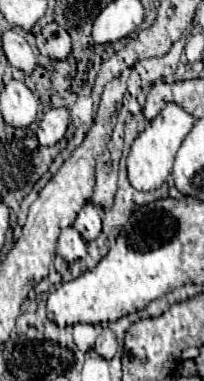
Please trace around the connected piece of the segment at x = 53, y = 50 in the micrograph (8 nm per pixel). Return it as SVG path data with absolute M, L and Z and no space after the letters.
M49 23L37 35L37 47L39 47L41 55L61 61L71 53L71 37L61 25Z

